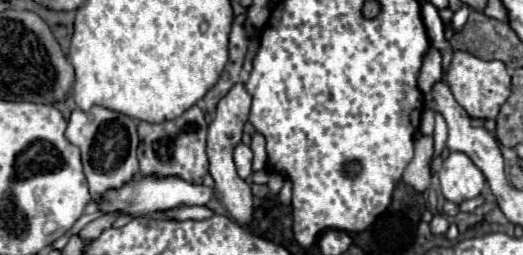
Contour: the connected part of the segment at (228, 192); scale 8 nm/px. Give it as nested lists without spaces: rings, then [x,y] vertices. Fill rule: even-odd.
[[[236,83],[216,105],[216,115],[208,127],[208,159],[210,159],[210,175],[214,177],[216,185],[216,193],[220,197],[220,201],[224,203],[224,207],[228,209],[230,217],[236,219],[238,223],[250,223],[252,219],[252,191],[250,185],[240,179],[240,175],[236,173],[234,167],[234,147],[242,141],[242,129],[244,123],[248,121],[248,113],[250,113],[250,105],[252,105],[252,97],[250,93],[244,89],[242,83]]]

